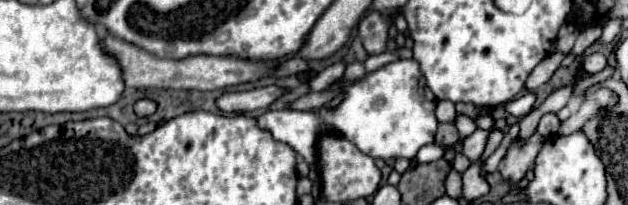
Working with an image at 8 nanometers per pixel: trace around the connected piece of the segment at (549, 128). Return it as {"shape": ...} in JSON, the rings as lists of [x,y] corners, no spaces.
{"shape":[[[545,114],[539,122],[539,134],[545,138],[551,138],[559,128],[559,118],[557,114]]]}

